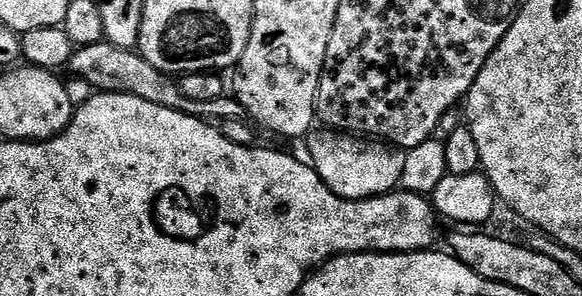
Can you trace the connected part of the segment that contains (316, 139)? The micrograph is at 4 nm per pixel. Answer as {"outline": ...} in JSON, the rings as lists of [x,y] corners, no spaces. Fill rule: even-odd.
{"outline":[[[332,129],[310,131],[307,142],[309,142],[308,162],[319,173],[327,189],[331,189],[331,193],[339,197],[364,199],[371,195],[387,195],[401,187],[406,152],[400,147]]]}

